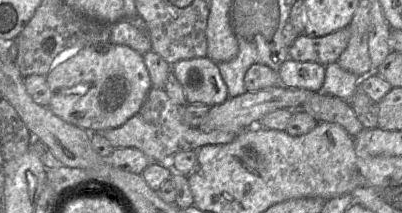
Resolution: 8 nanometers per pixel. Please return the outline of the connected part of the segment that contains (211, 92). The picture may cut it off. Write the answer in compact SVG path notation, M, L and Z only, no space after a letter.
M210 58L181 60L171 66L188 104L214 106L229 98L219 66Z

